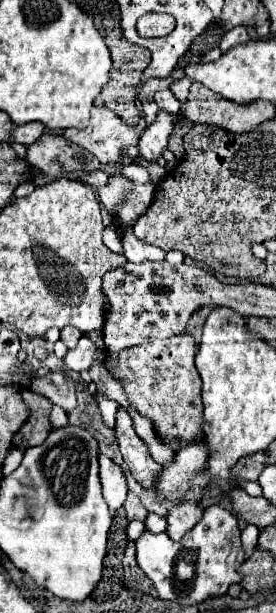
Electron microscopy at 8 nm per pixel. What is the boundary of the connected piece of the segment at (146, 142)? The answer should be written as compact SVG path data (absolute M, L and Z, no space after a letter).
M159 110L157 120L145 128L143 136L139 138L139 154L145 160L157 160L161 156L161 152L167 148L167 140L173 132L175 126L175 116L173 114L165 114L165 110Z

